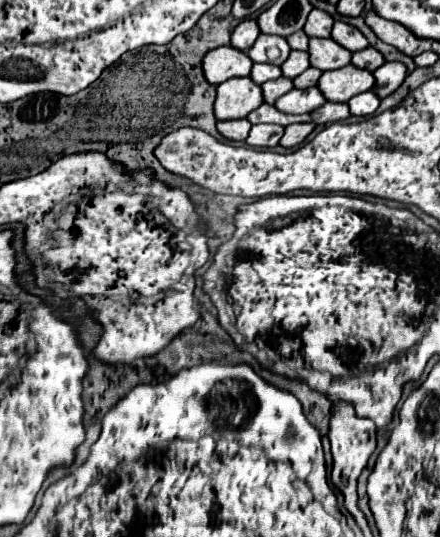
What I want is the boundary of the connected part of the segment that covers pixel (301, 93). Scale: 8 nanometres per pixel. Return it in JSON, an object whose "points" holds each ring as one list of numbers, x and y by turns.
{"points":[[318,87,310,89,292,89,290,93,282,95,274,105,284,113,310,113,326,103,326,97]]}

